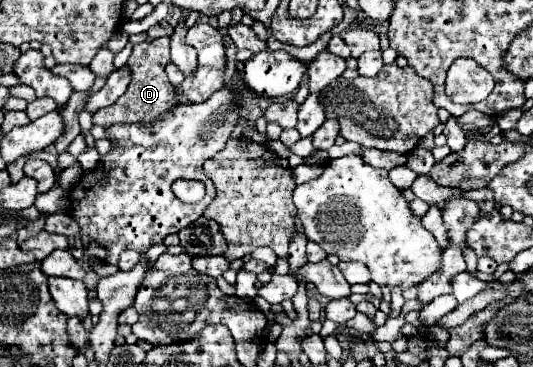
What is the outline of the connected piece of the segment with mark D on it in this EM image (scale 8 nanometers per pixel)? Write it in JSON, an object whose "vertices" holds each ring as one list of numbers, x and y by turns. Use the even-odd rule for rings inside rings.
{"vertices":[[170,36,156,38,152,42,142,42,134,44,132,54,128,58,128,68,130,68,130,84,128,90,112,104,106,108,100,108,98,112,92,114,92,122,96,126,102,126,104,130,112,128,114,124,142,124,148,126,158,116,164,116,176,106,176,90,170,84,166,76,166,64,170,62]]}

